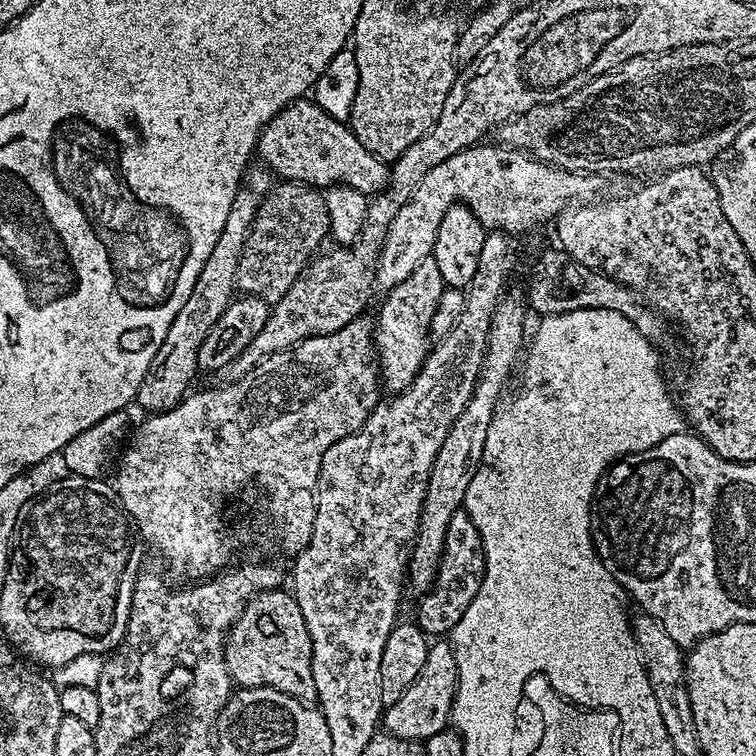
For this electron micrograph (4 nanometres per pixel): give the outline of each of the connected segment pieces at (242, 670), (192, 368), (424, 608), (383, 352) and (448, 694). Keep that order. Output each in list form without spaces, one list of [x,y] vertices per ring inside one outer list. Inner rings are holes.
[[[283,587],[271,588],[260,592],[245,604],[242,614],[226,633],[224,661],[228,673],[232,675],[233,685],[240,688],[273,688],[282,690],[282,694],[290,694],[299,700],[312,702],[316,699],[316,683],[312,669],[310,630],[306,630],[306,618],[302,618],[302,610],[298,606],[295,595],[291,591],[284,591]]]
[[[252,166],[245,171],[240,188],[234,194],[230,214],[226,214],[226,226],[222,226],[222,234],[218,234],[218,242],[214,242],[214,250],[210,250],[210,258],[206,258],[206,266],[202,266],[202,274],[198,274],[194,290],[190,290],[190,298],[186,298],[182,310],[174,314],[174,322],[170,322],[170,330],[166,330],[166,338],[162,338],[158,354],[154,354],[154,362],[150,362],[150,370],[146,370],[138,386],[135,403],[141,404],[146,410],[145,413],[155,414],[170,410],[175,404],[179,404],[193,387],[192,379],[200,372],[198,350],[202,346],[202,338],[210,334],[210,326],[218,322],[226,306],[234,299],[234,293],[237,291],[238,262],[244,243],[256,217],[256,209],[264,200],[264,195],[271,192],[273,187],[273,173],[263,167]]]
[[[458,511],[450,518],[450,526],[444,539],[444,553],[438,566],[436,581],[432,587],[423,593],[420,605],[416,608],[415,623],[432,638],[440,638],[443,634],[451,633],[453,626],[466,614],[466,606],[474,602],[474,594],[478,594],[478,586],[482,586],[484,577],[484,547],[478,534],[478,526],[469,516]]]
[[[431,255],[402,282],[387,289],[384,305],[380,308],[380,321],[374,324],[374,348],[378,353],[378,375],[389,393],[399,394],[414,382],[420,372],[424,359],[430,351],[430,333],[434,310],[438,310],[438,302],[442,298],[446,285],[442,273],[438,270],[438,262]]]
[[[433,643],[426,654],[426,666],[422,666],[422,670],[418,670],[418,678],[410,682],[410,690],[406,690],[398,702],[385,707],[382,713],[383,731],[403,740],[423,742],[449,727],[452,703],[456,700],[457,679],[456,653],[451,643]]]

